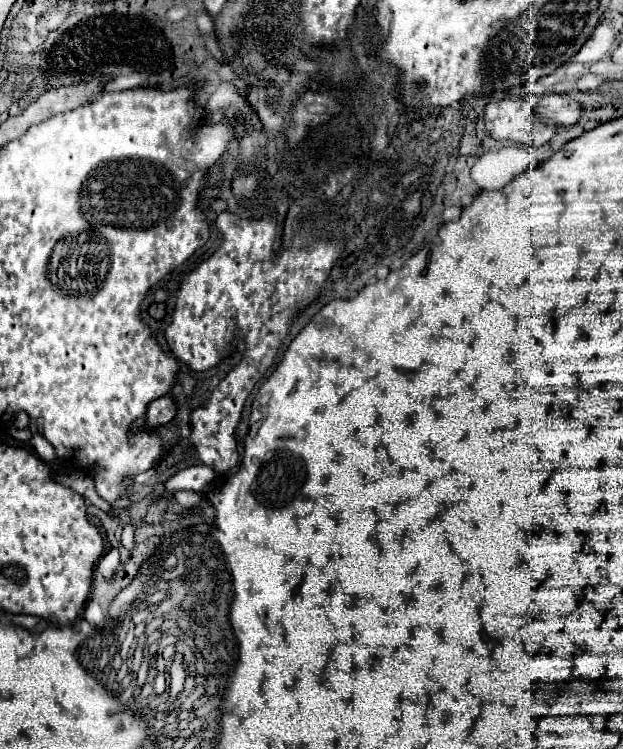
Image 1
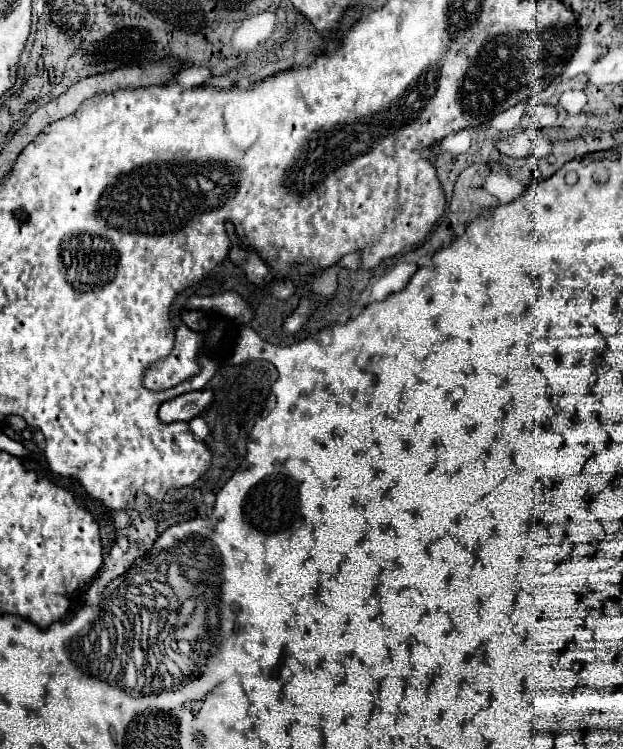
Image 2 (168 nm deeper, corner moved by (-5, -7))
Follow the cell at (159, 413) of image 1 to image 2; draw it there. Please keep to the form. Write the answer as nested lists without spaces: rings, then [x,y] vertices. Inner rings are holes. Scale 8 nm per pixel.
[[[198,390],[198,392],[188,392],[182,394],[178,398],[172,398],[168,402],[164,402],[160,406],[160,420],[162,422],[176,422],[176,420],[184,420],[190,422],[192,418],[200,416],[202,412],[208,410],[208,406],[214,400],[214,392],[212,390]]]

